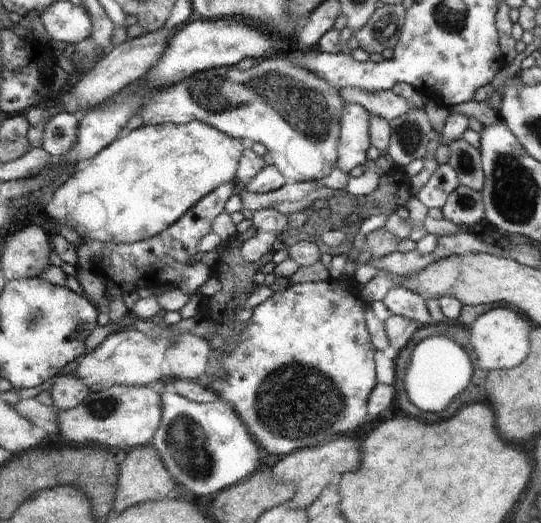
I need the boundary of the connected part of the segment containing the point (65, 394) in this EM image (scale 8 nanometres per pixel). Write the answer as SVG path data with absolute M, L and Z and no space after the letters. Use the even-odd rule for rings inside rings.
M75 372L69 375L56 375L50 388L53 406L65 410L76 407L83 402L89 394L88 386L75 377Z

